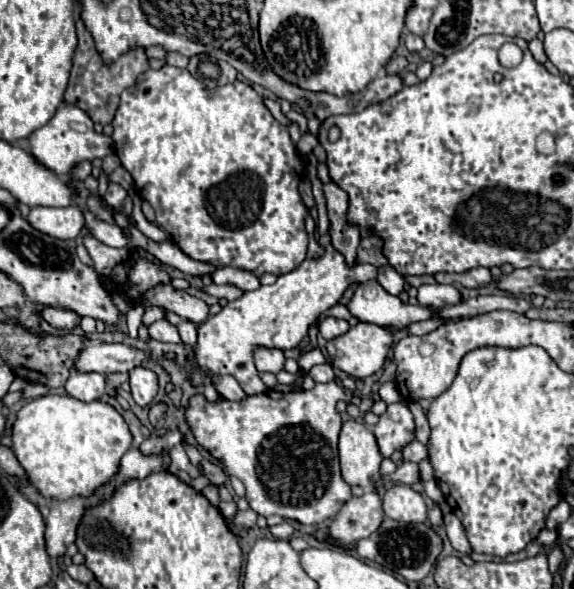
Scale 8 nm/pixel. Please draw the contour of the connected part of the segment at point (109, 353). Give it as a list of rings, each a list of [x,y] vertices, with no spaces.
[[[88,344],[82,354],[78,356],[76,370],[82,372],[100,372],[100,374],[112,374],[112,372],[130,372],[136,366],[142,366],[148,360],[148,354],[144,350],[132,348],[128,344]]]

